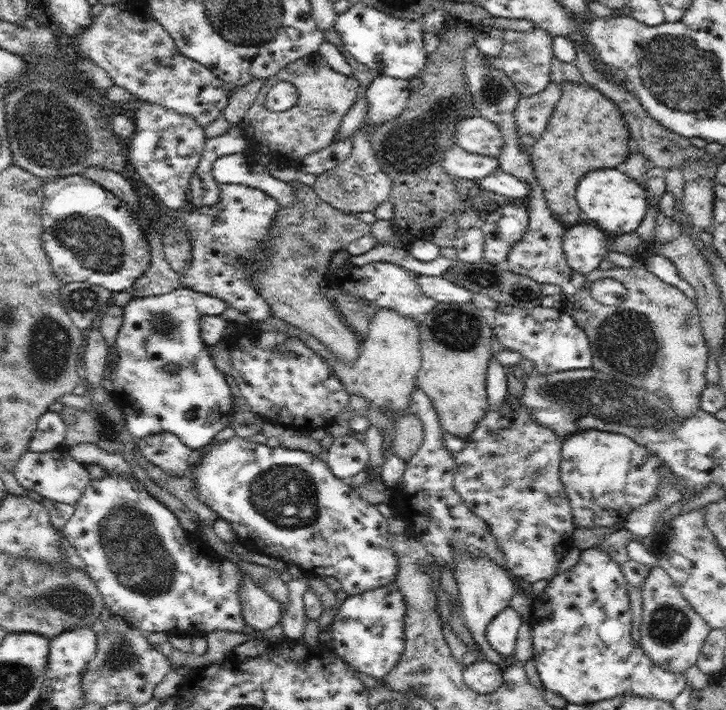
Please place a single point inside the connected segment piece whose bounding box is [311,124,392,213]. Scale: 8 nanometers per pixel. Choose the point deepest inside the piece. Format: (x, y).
(358, 184)

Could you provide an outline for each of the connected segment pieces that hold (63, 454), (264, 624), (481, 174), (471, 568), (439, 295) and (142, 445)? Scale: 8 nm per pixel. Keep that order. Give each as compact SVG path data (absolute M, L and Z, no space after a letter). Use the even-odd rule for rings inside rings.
M65 444L48 452L26 450L20 456L18 464L14 466L13 474L20 486L25 489L34 490L43 498L71 505L75 505L78 502L91 479L90 472L86 470L85 464L74 460L70 456L70 452L68 452L68 446Z
M243 570L239 596L245 624L251 626L254 632L270 630L280 623L279 603L259 588Z
M456 145L448 148L442 166L452 178L480 182L486 176L500 170L499 164L496 157L469 154Z
M454 550L456 564L454 564L455 579L460 591L459 602L463 609L464 623L472 633L479 650L484 654L485 660L491 664L504 667L503 657L486 640L486 634L490 622L509 606L515 594L514 584L506 569L498 566L492 558L480 556L476 558L474 554L466 550Z
M416 274L416 281L420 291L437 302L474 302L471 290L450 282L444 276Z
M168 431L136 439L135 445L154 466L174 476L186 476L190 465L199 458L199 450L188 448L178 436Z

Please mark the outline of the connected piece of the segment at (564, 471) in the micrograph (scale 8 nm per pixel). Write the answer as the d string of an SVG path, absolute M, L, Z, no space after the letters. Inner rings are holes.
M578 429L562 438L560 478L571 504L576 528L618 525L636 508L652 501L659 485L660 461L629 436Z

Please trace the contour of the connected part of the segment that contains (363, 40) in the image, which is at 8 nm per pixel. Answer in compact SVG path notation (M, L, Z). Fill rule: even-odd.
M361 1L344 13L338 13L334 30L340 35L346 50L377 74L410 80L418 73L423 73L428 63L429 55L423 45L420 19L401 19Z

